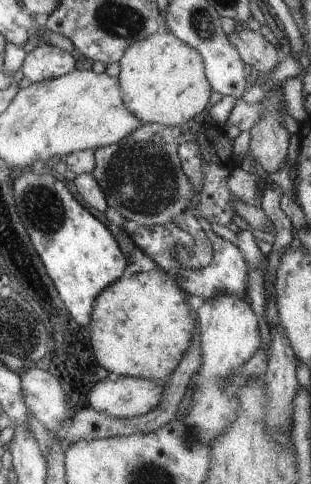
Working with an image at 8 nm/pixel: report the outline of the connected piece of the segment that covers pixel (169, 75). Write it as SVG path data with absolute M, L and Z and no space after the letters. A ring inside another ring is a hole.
M159 28L153 36L131 44L120 58L117 76L126 107L144 123L180 125L209 106L213 91L205 74L201 54L183 44L170 31Z

